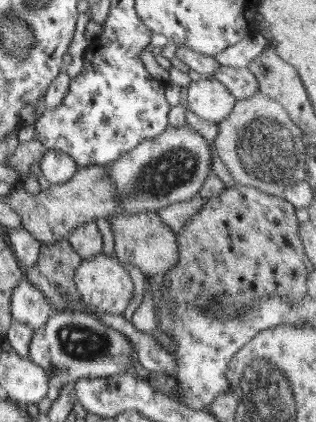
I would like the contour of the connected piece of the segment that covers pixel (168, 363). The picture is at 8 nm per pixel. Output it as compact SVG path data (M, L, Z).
M114 315L113 319L120 331L132 340L137 353L138 362L152 372L164 370L168 375L176 376L176 362L174 356L168 352L154 337L146 332L140 332L137 328L126 322L122 315Z

